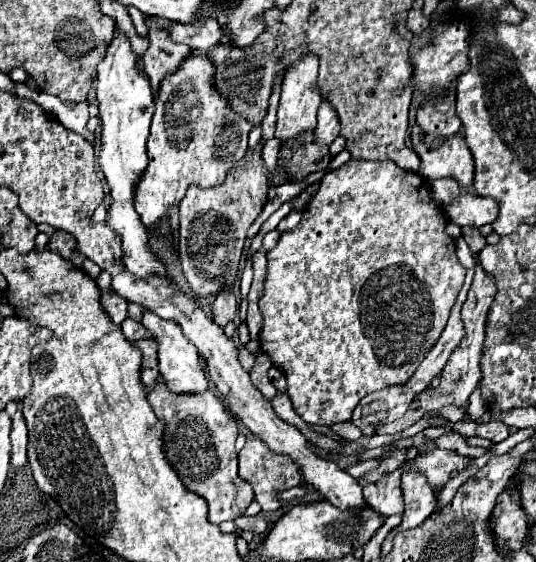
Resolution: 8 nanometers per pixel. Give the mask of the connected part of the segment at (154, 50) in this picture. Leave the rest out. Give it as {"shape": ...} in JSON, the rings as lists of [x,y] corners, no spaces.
{"shape":[[[153,26],[153,32],[149,32],[151,46],[143,54],[145,72],[149,76],[153,92],[159,90],[161,80],[169,74],[175,74],[181,66],[181,62],[191,56],[191,48],[185,44],[175,44],[167,38],[167,32],[161,32],[159,26]]]}

